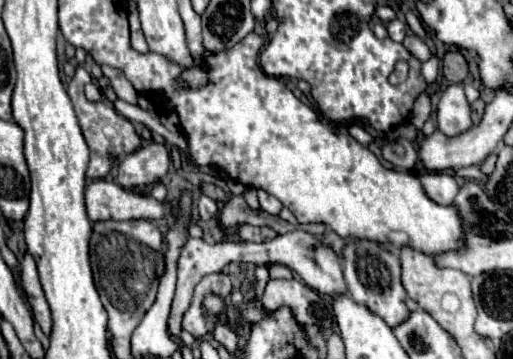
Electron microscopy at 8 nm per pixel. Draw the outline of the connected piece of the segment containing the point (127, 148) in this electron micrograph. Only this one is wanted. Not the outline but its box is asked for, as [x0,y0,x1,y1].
[68,67,140,179]

